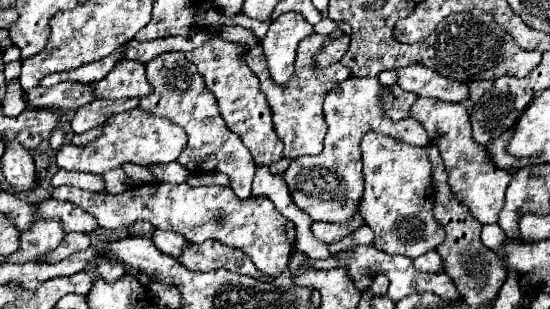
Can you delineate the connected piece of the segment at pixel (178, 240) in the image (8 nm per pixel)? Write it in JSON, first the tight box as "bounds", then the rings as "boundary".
{"bounds":[152,230,186,258],"boundary":[[[156,230],[152,240],[162,254],[168,254],[168,256],[174,256],[174,258],[178,258],[182,254],[184,246],[186,246],[186,240],[184,240],[182,234],[168,234],[168,232],[162,232],[162,230]]]}

